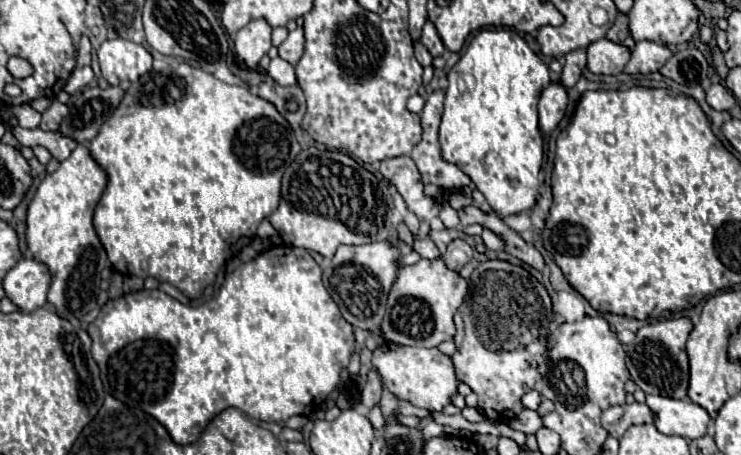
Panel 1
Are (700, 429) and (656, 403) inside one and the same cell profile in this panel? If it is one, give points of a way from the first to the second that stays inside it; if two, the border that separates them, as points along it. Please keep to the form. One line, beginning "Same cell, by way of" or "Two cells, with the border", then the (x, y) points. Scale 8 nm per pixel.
Same cell, by way of (672, 404)

